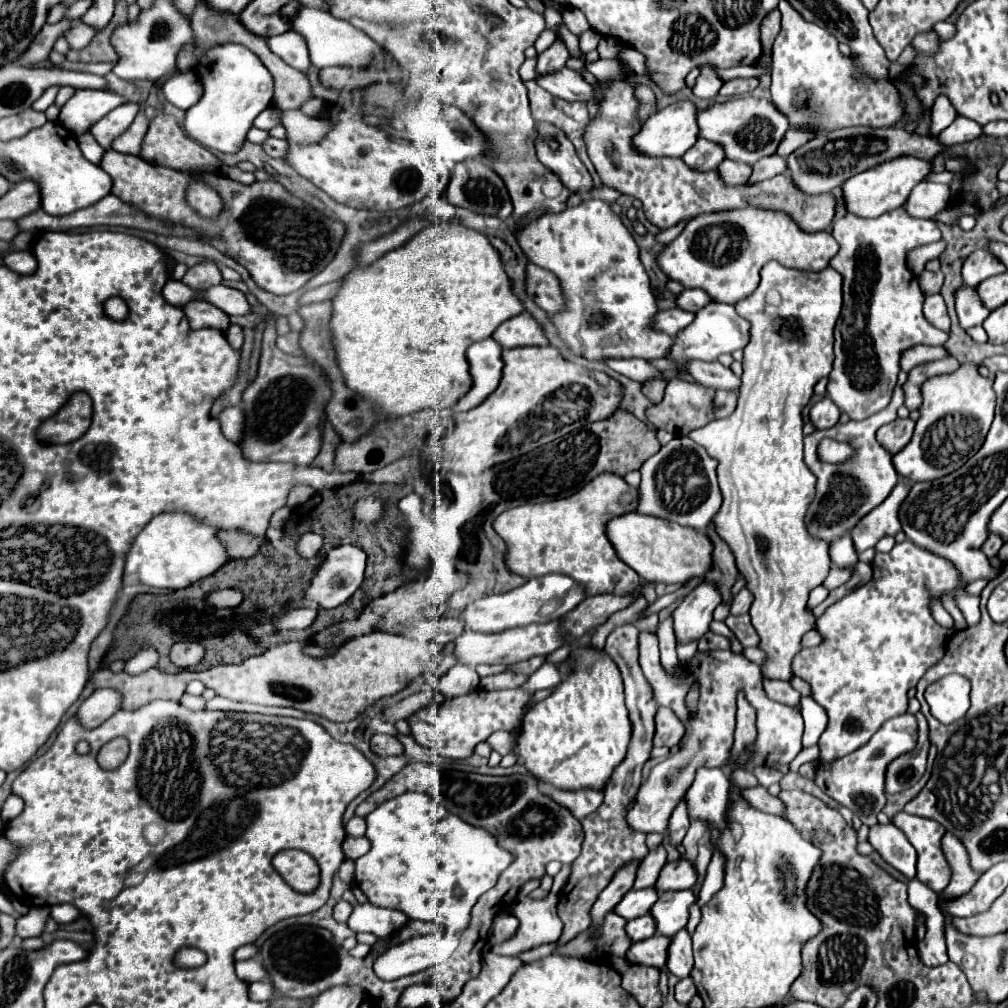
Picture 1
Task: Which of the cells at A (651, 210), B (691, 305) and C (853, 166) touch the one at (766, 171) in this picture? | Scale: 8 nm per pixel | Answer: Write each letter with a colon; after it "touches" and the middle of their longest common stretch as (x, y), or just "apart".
A: touches (767, 178)
B: apart
C: touches (786, 164)

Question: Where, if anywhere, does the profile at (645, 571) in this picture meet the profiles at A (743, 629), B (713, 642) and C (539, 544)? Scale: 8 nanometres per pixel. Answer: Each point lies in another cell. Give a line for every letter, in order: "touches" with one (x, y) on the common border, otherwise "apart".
A: apart
B: apart
C: touches (615, 548)

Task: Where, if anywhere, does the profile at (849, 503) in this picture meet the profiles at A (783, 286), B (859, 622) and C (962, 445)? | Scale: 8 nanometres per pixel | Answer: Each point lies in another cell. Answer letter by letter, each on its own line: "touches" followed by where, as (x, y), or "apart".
A: touches (813, 498)
B: apart
C: touches (894, 467)

